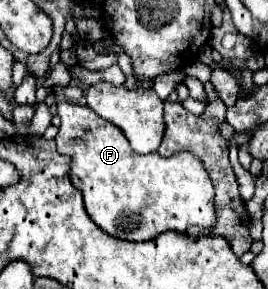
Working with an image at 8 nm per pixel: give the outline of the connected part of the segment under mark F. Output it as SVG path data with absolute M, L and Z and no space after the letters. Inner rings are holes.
M62 100L56 104L58 116L62 118L62 126L56 136L56 146L60 154L68 154L72 158L70 164L70 182L74 188L78 188L84 196L84 208L92 222L102 228L106 234L130 240L130 242L146 242L156 238L158 234L166 230L186 232L188 226L200 226L200 228L212 228L216 222L214 212L214 186L210 182L210 176L204 168L204 164L192 156L190 152L176 152L168 158L162 158L158 152L152 154L136 154L132 152L128 140L124 140L124 134L114 124L108 124L104 118L96 116L88 106L84 104L72 104L68 100ZM128 220L128 226L122 226L122 222Z

